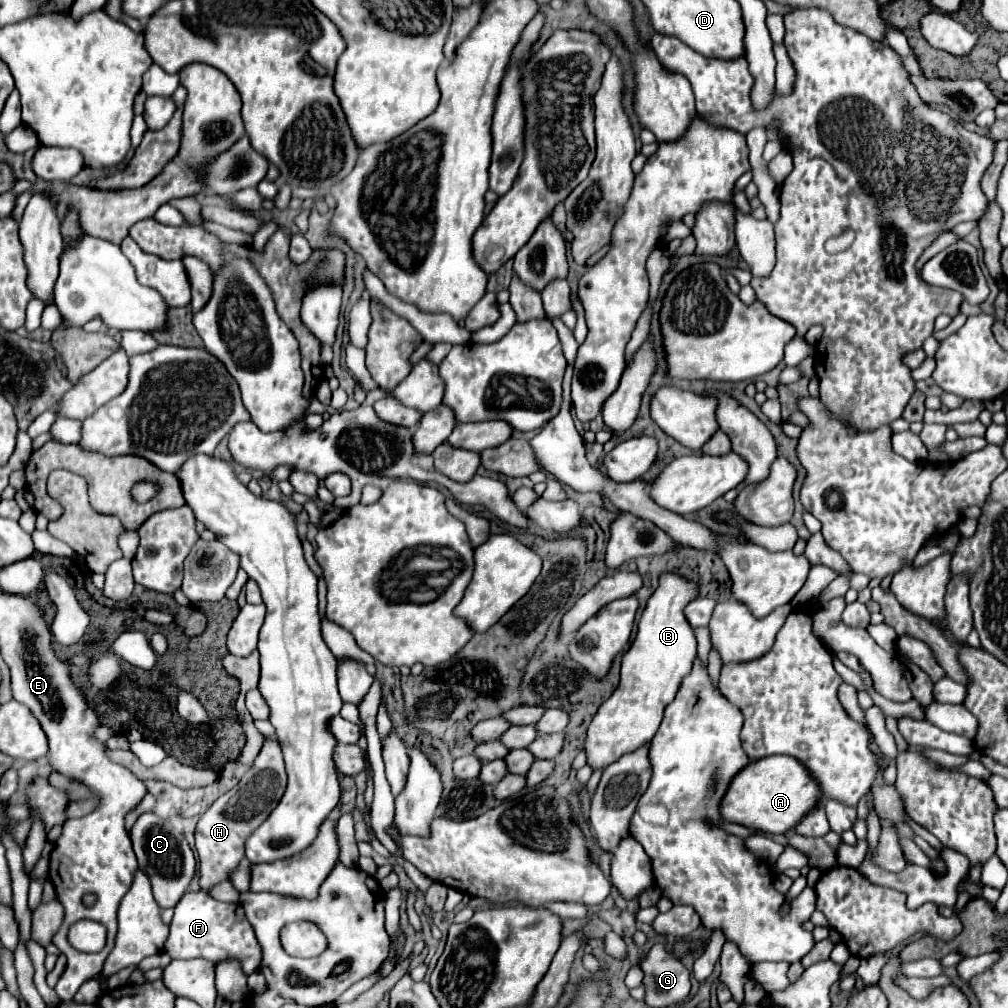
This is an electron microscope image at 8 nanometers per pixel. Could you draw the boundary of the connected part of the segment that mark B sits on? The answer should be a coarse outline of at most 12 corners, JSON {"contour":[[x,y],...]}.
{"contour":[[666,573],[588,727],[594,771],[656,735],[696,657],[696,585]]}

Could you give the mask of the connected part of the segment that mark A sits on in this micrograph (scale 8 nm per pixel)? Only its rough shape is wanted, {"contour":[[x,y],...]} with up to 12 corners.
{"contour":[[794,757],[742,769],[722,799],[726,821],[794,829],[822,791]]}

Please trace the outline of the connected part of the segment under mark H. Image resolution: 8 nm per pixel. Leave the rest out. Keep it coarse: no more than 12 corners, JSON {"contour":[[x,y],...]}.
{"contour":[[264,741],[242,781],[196,825],[200,889],[228,881],[244,841],[286,791],[280,745]]}

